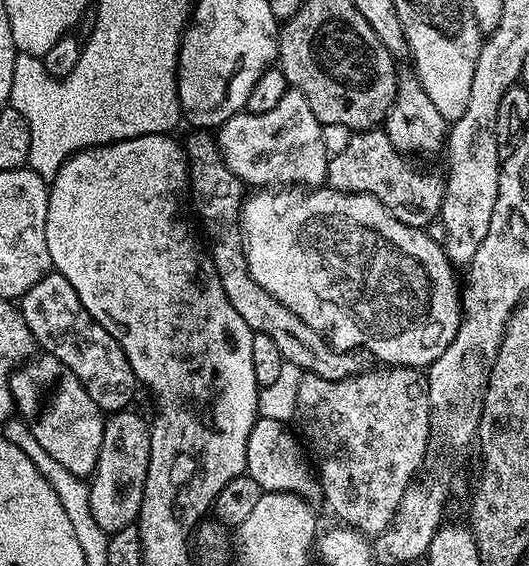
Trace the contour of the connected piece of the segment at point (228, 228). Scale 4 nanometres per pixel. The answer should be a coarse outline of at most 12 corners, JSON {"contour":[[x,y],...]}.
{"contour":[[193,133],[188,196],[232,310],[283,361],[343,380],[360,365],[254,281],[242,179]]}

